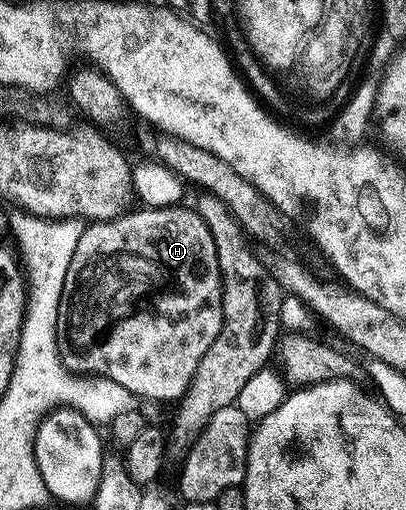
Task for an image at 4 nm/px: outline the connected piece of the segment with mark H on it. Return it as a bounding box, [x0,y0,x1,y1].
[65,208,223,402]

